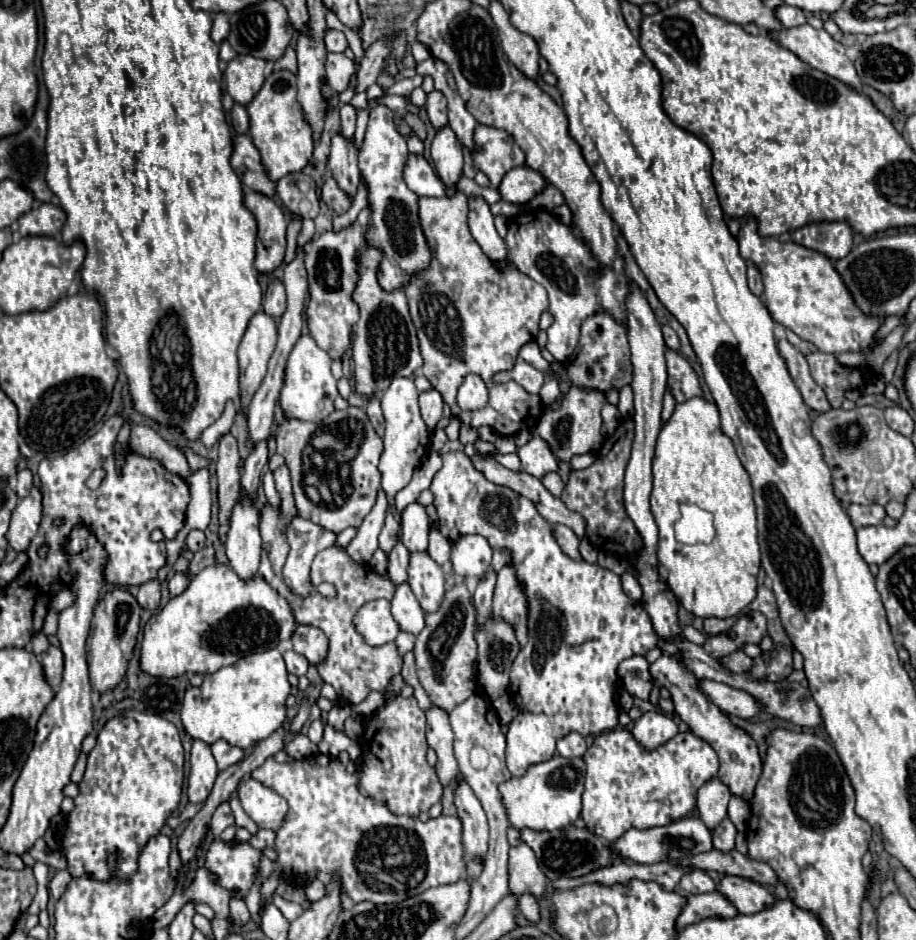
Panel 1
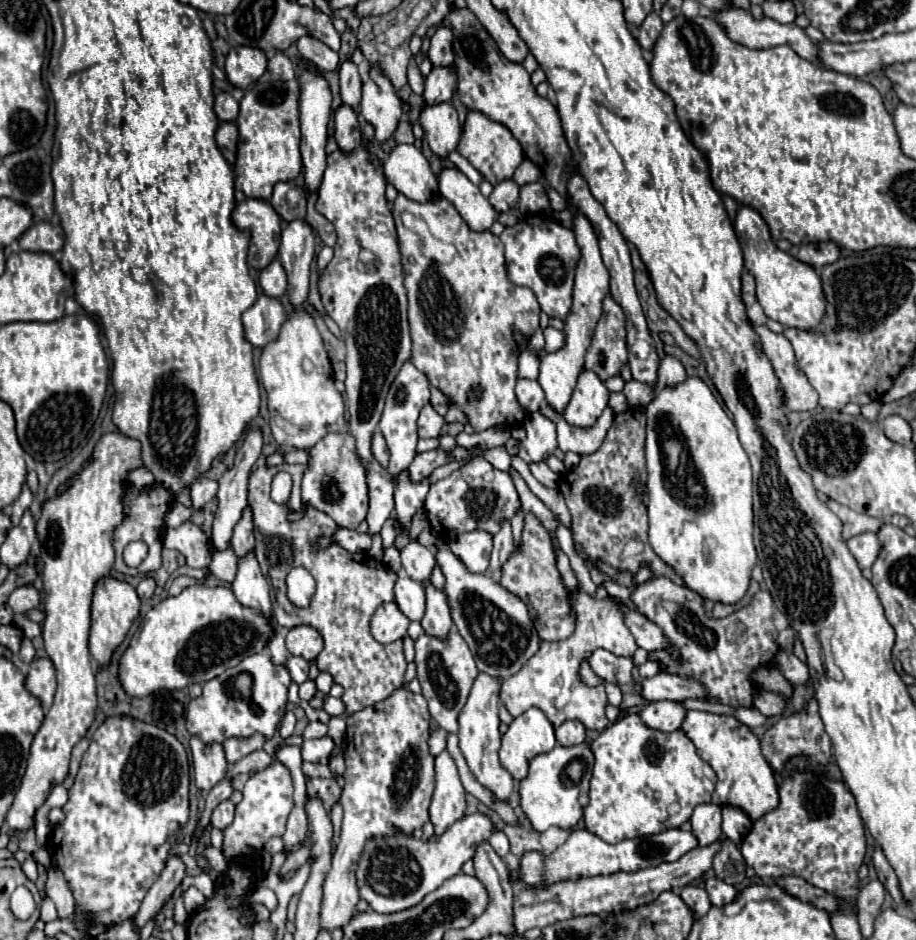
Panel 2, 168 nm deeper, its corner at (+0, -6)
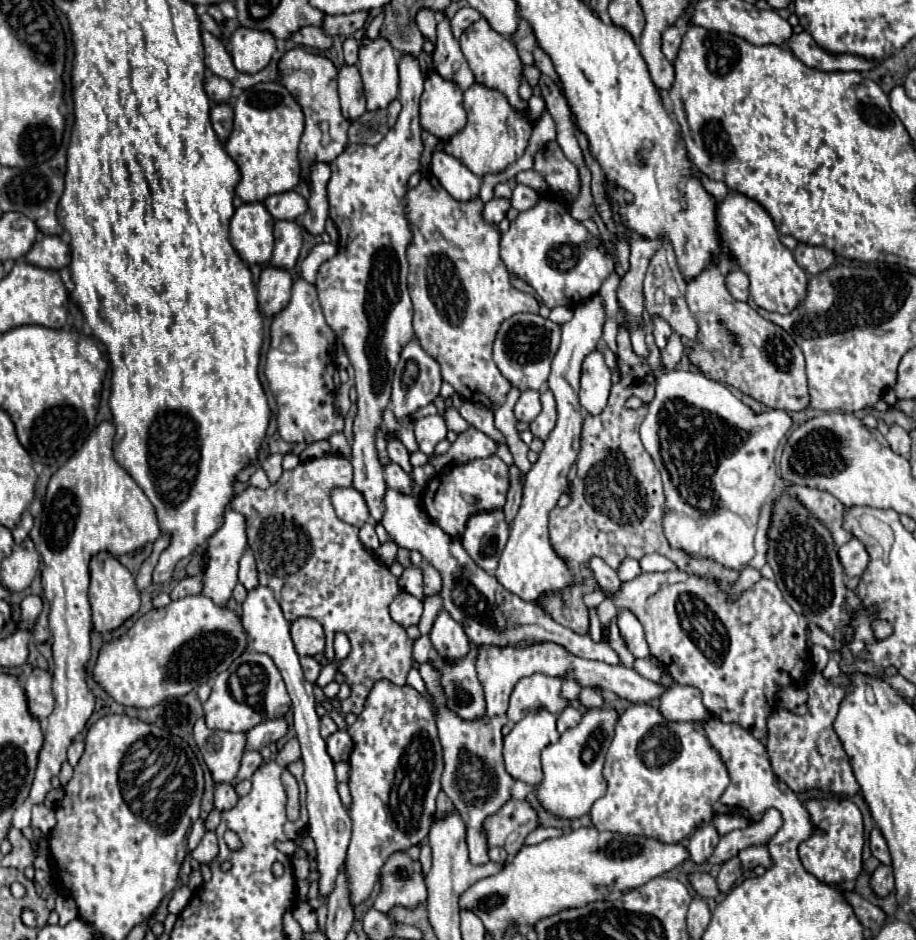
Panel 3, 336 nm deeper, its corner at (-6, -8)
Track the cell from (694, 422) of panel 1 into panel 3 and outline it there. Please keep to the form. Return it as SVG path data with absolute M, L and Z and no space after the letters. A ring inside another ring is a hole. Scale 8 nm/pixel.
M646 309L643 313L644 333L650 347L648 365L656 373L656 395L648 403L648 415L640 427L644 449L652 457L664 483L664 517L662 527L668 543L692 557L710 559L718 565L734 571L742 571L754 557L754 535L762 505L772 499L778 483L774 467L774 451L792 427L792 419L786 411L766 411L754 415L728 387L702 373L664 369L660 365L660 350L653 337L651 318Z

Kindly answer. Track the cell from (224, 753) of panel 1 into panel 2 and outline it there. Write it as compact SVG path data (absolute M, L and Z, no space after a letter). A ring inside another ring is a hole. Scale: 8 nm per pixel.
M254 733L252 737L246 737L246 739L242 739L242 737L230 737L230 739L226 739L222 745L224 745L224 751L226 751L228 763L236 763L236 761L240 761L242 757L246 757L248 753L262 749L264 741L266 741L264 735Z

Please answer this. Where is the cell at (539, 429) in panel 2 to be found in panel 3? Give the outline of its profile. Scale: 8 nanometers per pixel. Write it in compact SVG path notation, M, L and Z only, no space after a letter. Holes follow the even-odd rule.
M548 389L542 391L542 413L530 423L530 431L536 439L540 441L546 441L548 439L548 433L552 433L556 425L556 403L554 403L554 397Z

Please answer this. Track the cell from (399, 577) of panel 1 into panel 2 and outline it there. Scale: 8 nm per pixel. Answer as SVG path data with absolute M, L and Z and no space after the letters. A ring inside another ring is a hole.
M402 471L396 481L394 481L396 489L394 489L394 501L396 501L396 515L398 519L402 519L402 523L406 523L406 531L410 529L410 519L412 515L422 507L424 503L424 497L428 493L428 483L426 481L420 481L420 483L414 483L410 481L410 475L408 471Z

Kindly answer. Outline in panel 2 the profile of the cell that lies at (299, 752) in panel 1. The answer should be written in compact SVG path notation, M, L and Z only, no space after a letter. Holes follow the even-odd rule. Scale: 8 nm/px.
M328 735L320 739L310 739L310 741L304 741L302 745L302 759L310 763L322 763L324 759L324 765L326 765L334 749L336 749L336 743Z

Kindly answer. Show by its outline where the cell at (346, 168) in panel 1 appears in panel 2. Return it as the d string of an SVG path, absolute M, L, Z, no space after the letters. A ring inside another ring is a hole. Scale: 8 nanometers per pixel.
M340 105L334 113L334 137L344 151L352 151L362 143L358 113L350 105Z

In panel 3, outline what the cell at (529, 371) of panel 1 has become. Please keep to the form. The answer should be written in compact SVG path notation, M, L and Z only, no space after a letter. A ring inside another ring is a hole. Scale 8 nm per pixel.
M528 389L520 395L516 407L514 407L514 415L518 421L526 421L526 423L532 423L534 417L540 413L542 405L540 405L540 391L534 391L534 389Z

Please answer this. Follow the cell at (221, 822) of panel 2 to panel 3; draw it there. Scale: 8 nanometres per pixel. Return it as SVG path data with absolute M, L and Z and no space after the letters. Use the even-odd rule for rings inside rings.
M220 783L216 785L216 793L214 793L214 807L224 813L224 809L232 809L232 805L236 805L238 801L238 795L236 791L232 789L232 785L228 783Z

